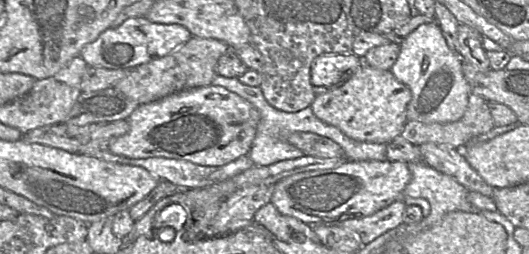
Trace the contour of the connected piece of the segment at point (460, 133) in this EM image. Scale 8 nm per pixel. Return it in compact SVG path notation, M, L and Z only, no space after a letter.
M470 93L468 105L463 116L454 122L425 123L407 120L400 134L414 145L437 143L454 148L462 148L481 134L494 127L488 101Z

